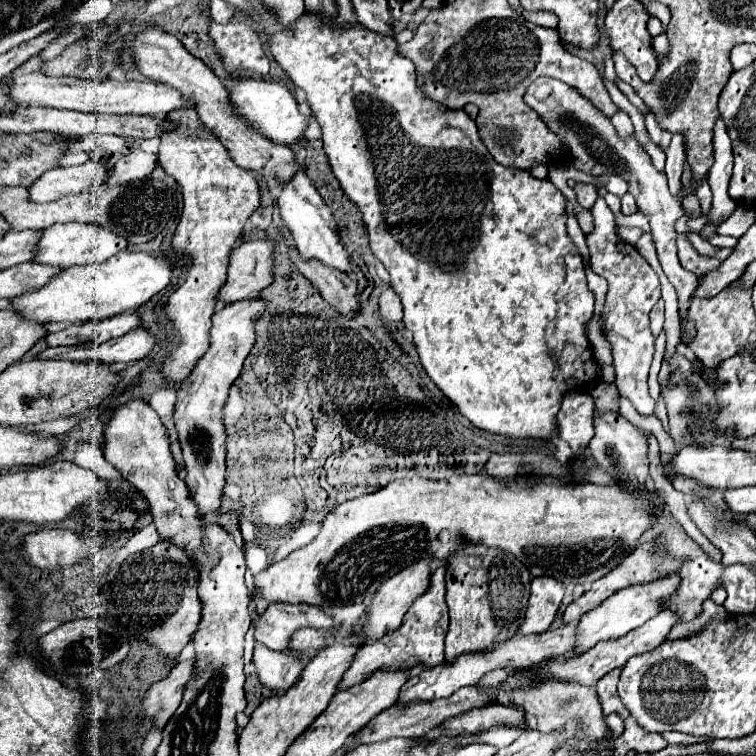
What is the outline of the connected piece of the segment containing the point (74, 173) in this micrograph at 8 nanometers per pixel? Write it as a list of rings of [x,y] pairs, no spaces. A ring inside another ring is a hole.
[[[89,159],[85,165],[77,167],[55,167],[45,171],[29,187],[29,197],[31,201],[57,201],[67,195],[77,195],[87,187],[103,185],[111,171],[113,169],[107,165],[107,161],[99,159]]]

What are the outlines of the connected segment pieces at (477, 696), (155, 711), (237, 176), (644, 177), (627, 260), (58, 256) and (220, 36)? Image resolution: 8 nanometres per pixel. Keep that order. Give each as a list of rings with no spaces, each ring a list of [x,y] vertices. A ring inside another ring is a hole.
[[[475,685],[471,687],[465,687],[465,689],[459,689],[457,693],[453,693],[451,697],[445,697],[445,699],[439,699],[439,701],[417,701],[417,705],[405,705],[405,709],[397,709],[397,703],[391,705],[389,709],[381,711],[377,717],[373,717],[359,733],[355,733],[353,737],[353,743],[345,743],[339,753],[347,753],[347,751],[353,751],[353,747],[357,745],[371,745],[371,743],[377,743],[377,741],[387,741],[387,739],[393,739],[393,737],[405,737],[405,739],[413,739],[413,737],[423,737],[427,735],[431,729],[439,727],[445,719],[453,717],[453,715],[459,715],[459,713],[465,713],[465,711],[471,711],[475,707],[483,707],[483,705],[489,705],[493,703],[489,693],[487,691],[481,691],[477,689]]]
[[[195,657],[189,661],[179,661],[171,669],[167,679],[151,685],[151,689],[147,691],[143,699],[143,709],[147,711],[147,719],[153,725],[163,727],[181,705],[185,685],[189,683],[189,677],[193,677],[193,663]]]
[[[179,109],[167,115],[169,121],[177,123],[177,129],[161,137],[159,163],[165,173],[175,177],[183,189],[183,217],[177,225],[173,247],[185,251],[191,257],[189,279],[169,297],[165,309],[173,327],[179,331],[181,345],[171,353],[163,365],[163,373],[171,379],[171,385],[181,383],[197,359],[203,357],[209,345],[211,315],[215,313],[217,293],[225,285],[229,255],[243,235],[245,221],[261,203],[261,193],[251,171],[237,167],[229,151],[221,141],[203,127],[195,109]]]
[[[541,77],[535,79],[529,89],[525,91],[523,101],[541,115],[541,119],[549,125],[549,129],[553,133],[557,133],[571,149],[573,157],[575,157],[575,169],[581,169],[585,173],[591,175],[603,175],[603,173],[619,173],[627,183],[629,183],[629,191],[633,193],[633,197],[637,199],[639,211],[647,213],[651,219],[651,235],[653,235],[654,245],[659,257],[659,263],[665,271],[665,275],[669,277],[669,281],[673,283],[675,291],[677,291],[677,299],[679,299],[679,317],[681,317],[681,325],[687,331],[687,337],[695,335],[695,327],[693,323],[687,321],[687,309],[691,305],[693,293],[699,287],[699,277],[687,269],[681,267],[677,255],[676,238],[677,233],[674,229],[675,222],[686,215],[682,207],[682,201],[677,197],[673,197],[669,193],[667,178],[664,172],[657,171],[647,153],[637,145],[635,137],[623,141],[617,137],[615,127],[611,125],[611,121],[607,117],[603,117],[597,107],[591,105],[591,101],[587,101],[585,97],[581,97],[575,89],[571,89],[569,85],[557,81],[557,79],[549,79],[549,77]]]
[[[605,211],[605,221],[597,223],[595,235],[587,235],[591,267],[609,283],[609,293],[603,309],[603,331],[613,345],[613,365],[617,373],[617,389],[627,397],[639,415],[653,415],[655,401],[647,391],[647,375],[655,353],[655,337],[649,329],[649,311],[661,297],[661,285],[655,271],[639,255],[639,251],[615,235],[611,211]]]
[[[65,223],[65,225],[53,225],[43,231],[43,237],[35,249],[35,261],[45,265],[59,265],[59,267],[71,267],[71,265],[89,265],[89,263],[103,263],[105,259],[113,257],[115,253],[127,249],[127,241],[121,235],[109,233],[107,229],[101,229],[99,225],[89,223]]]
[[[237,17],[225,27],[211,21],[209,33],[229,75],[237,71],[253,71],[259,73],[259,77],[265,77],[269,73],[270,61],[263,51],[259,33],[249,21],[241,21]]]

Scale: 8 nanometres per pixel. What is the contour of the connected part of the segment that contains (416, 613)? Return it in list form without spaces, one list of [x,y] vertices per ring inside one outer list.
[[[439,567],[433,571],[431,585],[427,593],[415,599],[415,603],[409,607],[409,611],[403,617],[403,623],[399,629],[385,633],[381,639],[367,641],[355,655],[353,665],[343,673],[343,679],[337,685],[337,691],[349,689],[361,681],[365,681],[369,675],[373,675],[379,669],[413,669],[413,667],[435,667],[445,661],[443,649],[445,649],[445,635],[449,627],[449,615],[445,605],[445,567]]]

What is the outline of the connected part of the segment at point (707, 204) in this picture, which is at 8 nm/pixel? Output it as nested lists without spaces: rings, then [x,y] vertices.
[[[702,179],[696,190],[696,196],[704,214],[707,214],[712,205],[712,192],[707,179]]]

